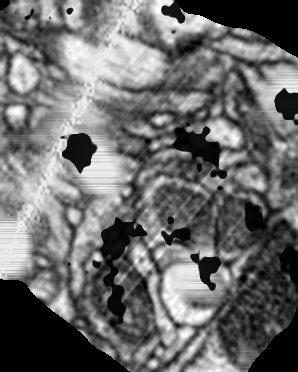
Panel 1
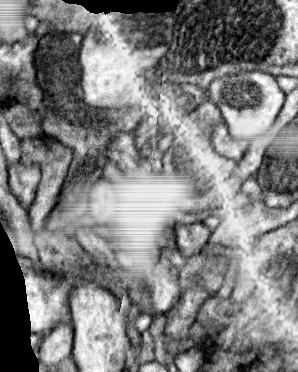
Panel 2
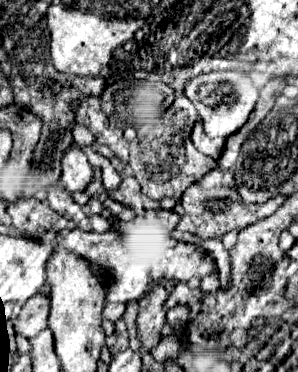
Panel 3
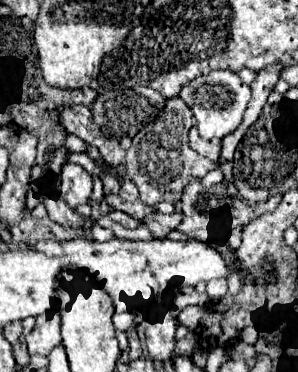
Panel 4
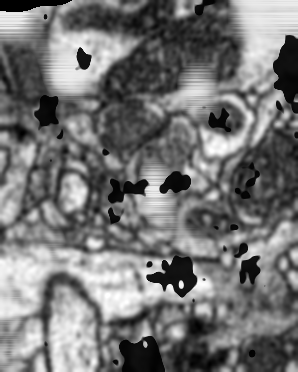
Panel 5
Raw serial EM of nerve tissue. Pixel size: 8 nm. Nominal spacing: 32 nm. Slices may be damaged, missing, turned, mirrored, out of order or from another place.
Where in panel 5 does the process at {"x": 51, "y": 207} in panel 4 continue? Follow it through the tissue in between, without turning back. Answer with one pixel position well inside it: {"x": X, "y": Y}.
{"x": 53, "y": 216}

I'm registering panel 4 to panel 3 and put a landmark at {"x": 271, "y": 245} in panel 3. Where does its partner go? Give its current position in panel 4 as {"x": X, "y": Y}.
{"x": 275, "y": 240}

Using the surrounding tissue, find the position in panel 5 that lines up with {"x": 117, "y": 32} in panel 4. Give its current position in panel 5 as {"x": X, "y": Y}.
{"x": 129, "y": 44}

